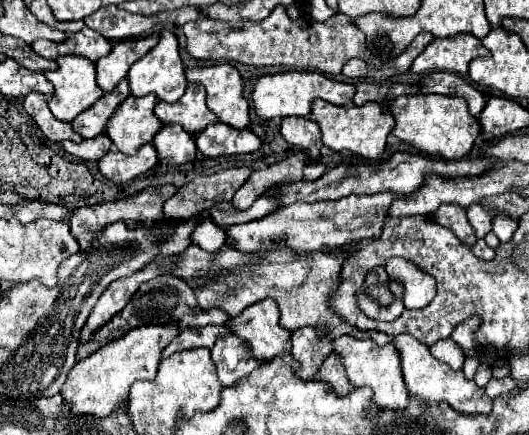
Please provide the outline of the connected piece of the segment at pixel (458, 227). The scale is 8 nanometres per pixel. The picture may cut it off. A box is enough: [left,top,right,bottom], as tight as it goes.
[431,205,477,247]

